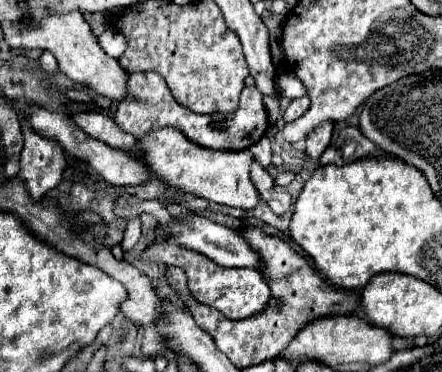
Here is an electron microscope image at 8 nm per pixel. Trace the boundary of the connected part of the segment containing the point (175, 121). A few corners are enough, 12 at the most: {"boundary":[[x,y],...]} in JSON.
{"boundary":[[129,75],[115,123],[141,139],[179,129],[207,149],[245,151],[267,131],[263,95],[235,113],[179,105],[163,77]]}

